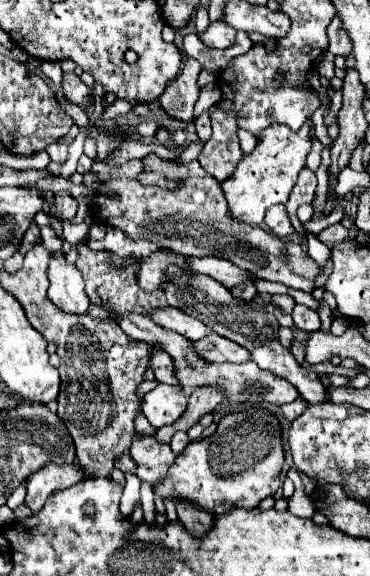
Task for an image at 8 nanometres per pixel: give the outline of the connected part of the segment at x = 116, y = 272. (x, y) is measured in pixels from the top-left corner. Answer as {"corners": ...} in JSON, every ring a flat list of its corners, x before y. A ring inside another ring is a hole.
{"corners":[[86,242,78,246,78,252,80,252,80,256,76,260,76,266,84,276,86,294,90,298,90,304,100,304,100,306,112,308,112,312,116,312,116,316,122,316,124,312,148,314,156,308,168,306,166,296,160,288,156,288,156,292,140,290,140,286,136,284,136,270,140,270,140,264,136,258,120,258,106,250,92,250]]}

